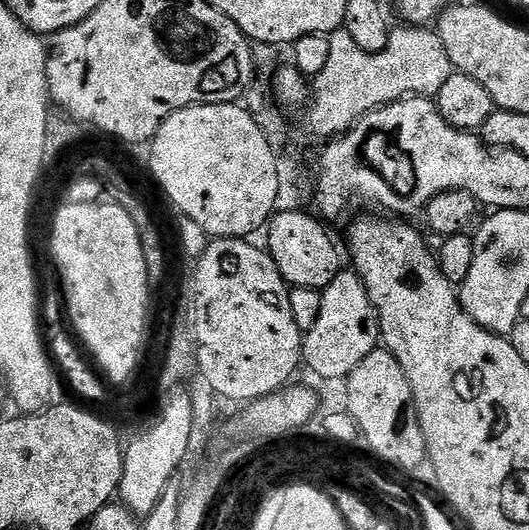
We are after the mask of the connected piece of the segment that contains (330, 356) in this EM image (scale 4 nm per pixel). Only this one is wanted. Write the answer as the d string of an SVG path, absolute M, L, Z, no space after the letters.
M346 267L322 290L320 316L316 318L312 331L304 334L302 339L302 360L305 368L310 368L316 376L323 377L326 381L341 382L352 371L356 371L356 367L360 367L360 363L364 363L364 359L368 359L374 349L379 348L381 335L378 316L372 307L372 299L368 299L368 291L360 275L353 268Z

